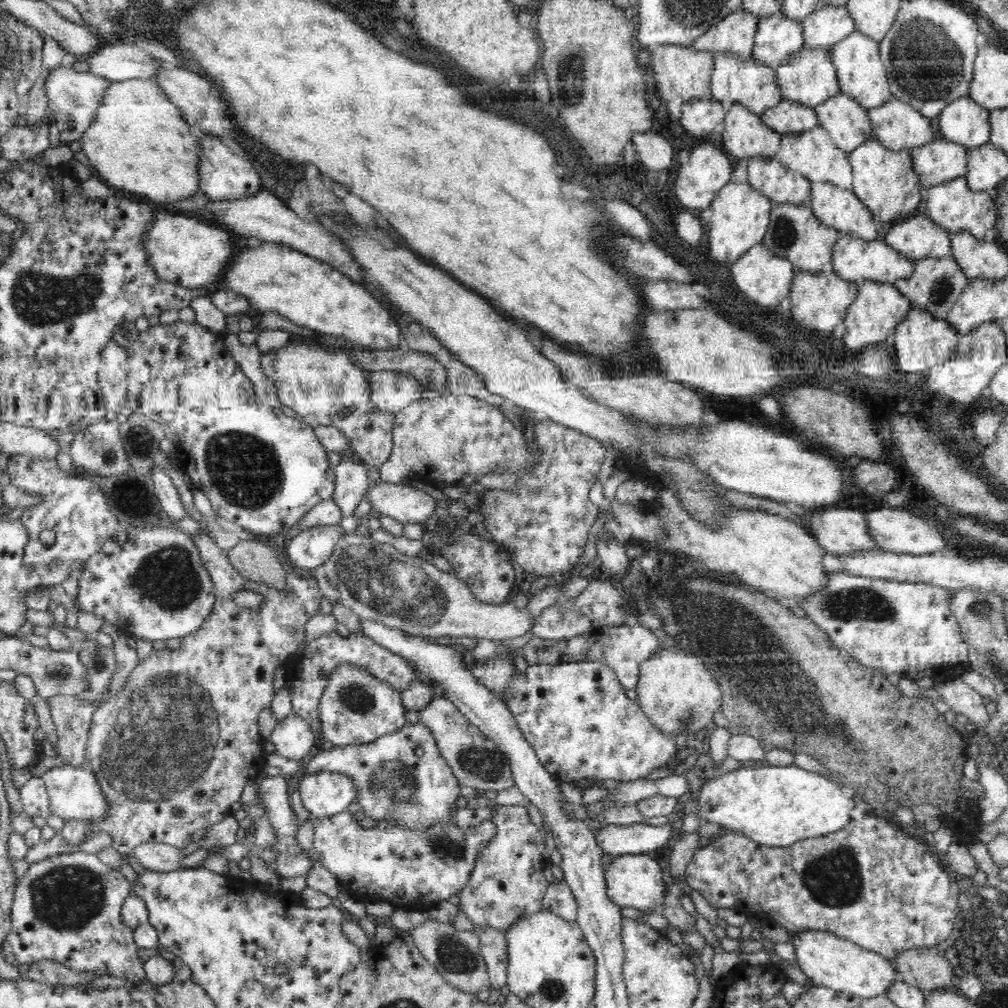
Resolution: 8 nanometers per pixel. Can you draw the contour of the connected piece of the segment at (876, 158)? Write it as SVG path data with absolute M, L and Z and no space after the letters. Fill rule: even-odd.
M871 138L849 152L849 162L853 169L853 191L883 222L905 218L918 209L920 200L925 198L922 175L916 171L909 148L889 149L878 139Z

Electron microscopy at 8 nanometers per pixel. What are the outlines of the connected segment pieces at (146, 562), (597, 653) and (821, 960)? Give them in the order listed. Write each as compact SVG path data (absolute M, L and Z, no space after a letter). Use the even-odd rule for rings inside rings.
M136 528L130 529L117 529L112 535L110 535L101 545L98 552L86 560L86 566L84 566L84 572L78 582L79 593L76 600L79 600L83 607L83 612L91 613L96 616L105 619L106 623L114 621L127 635L138 639L145 639L152 643L155 641L167 641L169 639L182 638L195 634L208 619L208 616L212 613L215 606L215 587L209 576L209 573L202 566L196 545L194 541L185 532L181 530L172 530L170 528L146 528L144 530L138 530Z
M596 626L590 633L565 640L545 640L540 636L532 636L523 648L523 654L528 665L535 664L558 664L565 661L599 661L614 668L616 674L626 689L626 694L632 700L638 698L638 685L640 684L640 664L653 658L659 651L659 638L650 629L644 626L620 626L620 627L599 627Z
M822 931L792 933L798 966L815 986L846 991L866 1000L887 996L888 990L899 980L896 965L881 954L858 947L857 944Z

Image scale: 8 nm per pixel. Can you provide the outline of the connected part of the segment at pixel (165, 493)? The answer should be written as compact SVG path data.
M162 465L154 466L152 472L150 477L153 478L155 495L159 498L162 510L170 518L176 518L176 520L188 518L188 510L184 507L180 492L172 483L170 476L164 472Z

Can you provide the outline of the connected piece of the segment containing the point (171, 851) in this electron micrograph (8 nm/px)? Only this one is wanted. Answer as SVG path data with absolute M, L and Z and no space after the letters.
M144 841L137 844L130 852L144 869L154 872L172 872L179 869L184 858L182 849L156 841Z

